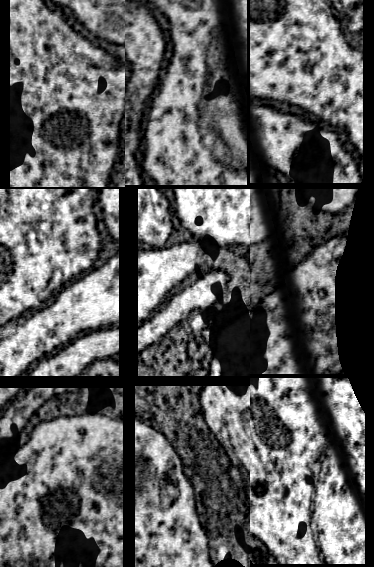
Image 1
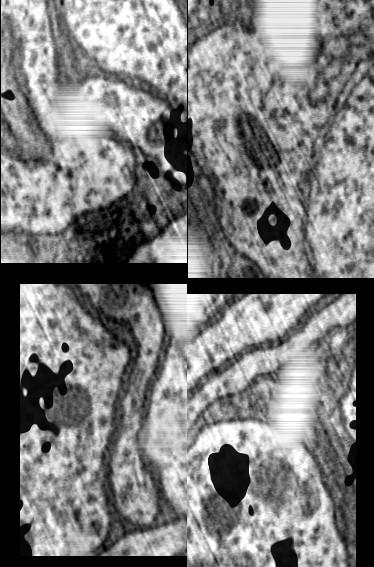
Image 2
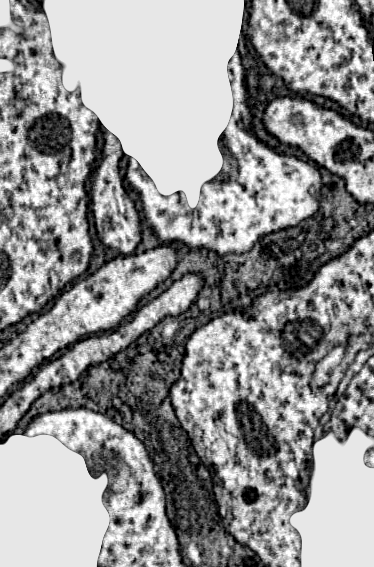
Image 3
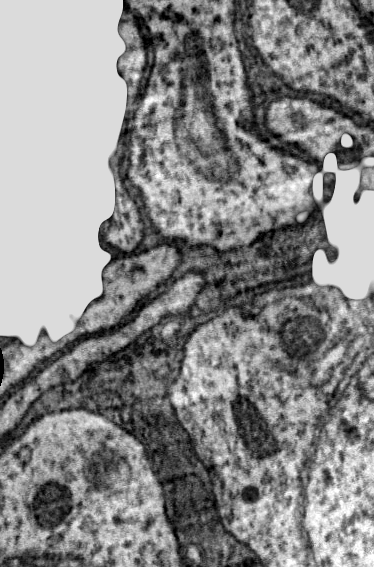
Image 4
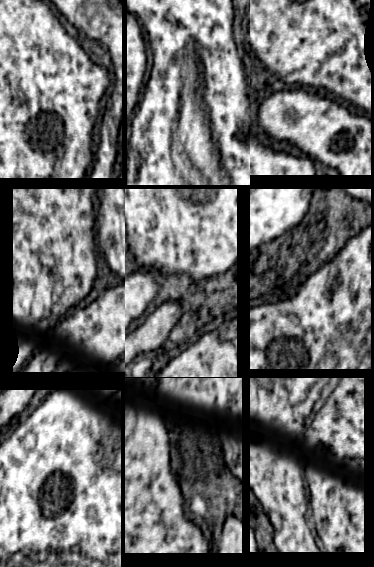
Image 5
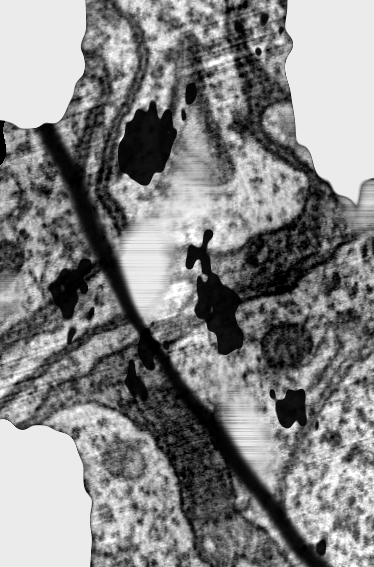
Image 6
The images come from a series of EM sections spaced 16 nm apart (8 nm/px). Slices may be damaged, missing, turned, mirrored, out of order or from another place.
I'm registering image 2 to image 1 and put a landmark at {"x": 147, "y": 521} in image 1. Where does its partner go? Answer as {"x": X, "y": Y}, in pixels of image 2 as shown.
{"x": 290, "y": 529}

